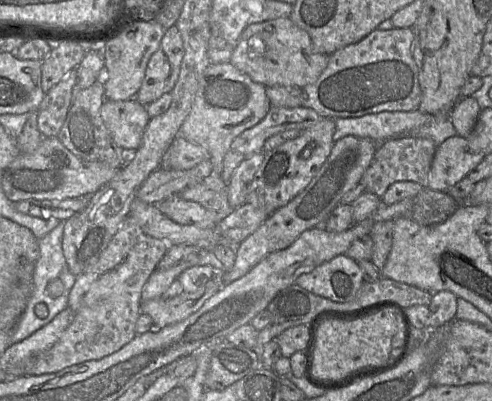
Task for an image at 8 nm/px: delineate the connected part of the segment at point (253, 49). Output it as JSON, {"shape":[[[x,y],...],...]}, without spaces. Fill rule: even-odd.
{"shape":[[[277,18],[250,24],[242,32],[230,63],[264,86],[304,88],[314,83],[328,64],[330,55],[314,53],[309,34],[290,18]]]}

